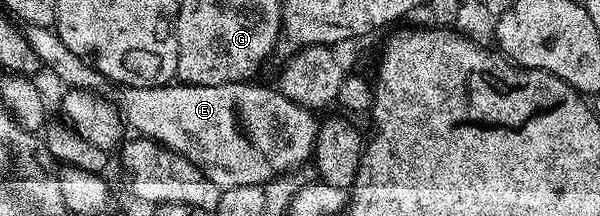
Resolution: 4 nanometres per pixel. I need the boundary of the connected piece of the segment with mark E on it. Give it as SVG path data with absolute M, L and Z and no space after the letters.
M230 81L224 85L185 85L182 83L168 83L166 85L148 85L146 87L127 87L122 90L120 97L117 97L117 103L121 116L128 126L131 125L136 130L136 134L142 135L160 145L164 149L171 149L174 153L179 153L185 159L189 159L199 170L209 179L213 179L213 183L217 183L220 190L229 187L237 187L238 185L262 185L266 186L267 182L275 177L281 177L284 173L289 173L303 167L303 164L312 160L315 151L315 137L319 133L320 122L315 121L316 114L312 110L301 107L297 103L293 103L293 99L289 99L284 93L279 92L278 88L271 87L265 89L261 85L251 85L255 83L240 83L238 81Z

